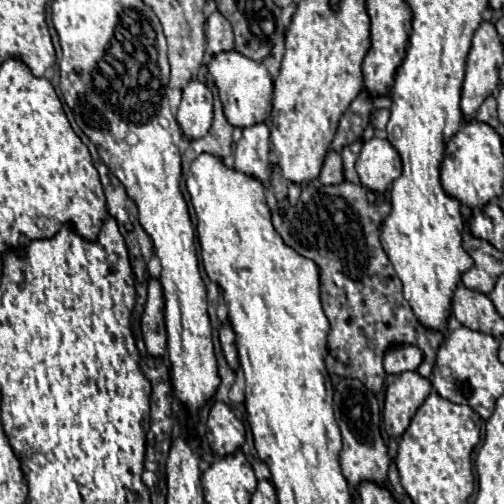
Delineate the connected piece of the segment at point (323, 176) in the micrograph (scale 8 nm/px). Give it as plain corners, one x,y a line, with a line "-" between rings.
332,150
326,156
324,166
322,166
322,172
320,172
320,182
322,184
340,184
340,182
344,182
344,170
342,170
340,152

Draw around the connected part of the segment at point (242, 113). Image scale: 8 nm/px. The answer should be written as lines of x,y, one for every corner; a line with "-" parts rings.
236,50
218,52
206,64
206,78
212,80
218,88
218,96
224,106
224,116
232,126
246,128
256,122
266,120
270,114
270,98
272,98
272,76
268,74
262,62
254,62

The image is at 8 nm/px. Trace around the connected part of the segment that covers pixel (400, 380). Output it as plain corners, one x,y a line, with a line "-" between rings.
402,372
388,382
382,412
388,436
400,438
404,434
412,414
418,410
418,406
426,400
430,392
430,380
420,376
418,372

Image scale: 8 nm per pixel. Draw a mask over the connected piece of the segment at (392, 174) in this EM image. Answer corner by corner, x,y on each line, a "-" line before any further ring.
370,138
364,142
356,160
356,172
360,182
372,192
386,192
400,176
400,156
388,146
388,140

